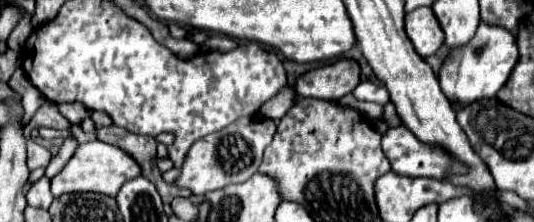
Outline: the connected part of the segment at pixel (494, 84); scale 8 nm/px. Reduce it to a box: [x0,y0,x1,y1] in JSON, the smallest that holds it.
[438,22,518,110]

